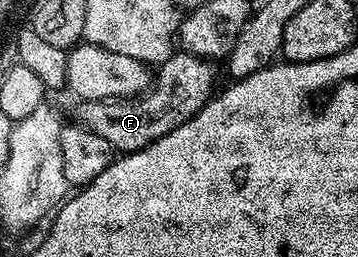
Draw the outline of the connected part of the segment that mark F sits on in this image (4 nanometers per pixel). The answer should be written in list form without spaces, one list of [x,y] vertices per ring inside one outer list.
[[[176,52],[168,60],[164,60],[152,78],[150,89],[132,98],[106,98],[77,103],[74,114],[77,125],[104,136],[115,151],[132,154],[134,151],[160,140],[160,136],[168,136],[180,124],[192,120],[196,112],[205,108],[216,93],[214,85],[218,82],[218,70],[213,61],[201,58],[199,54]]]

